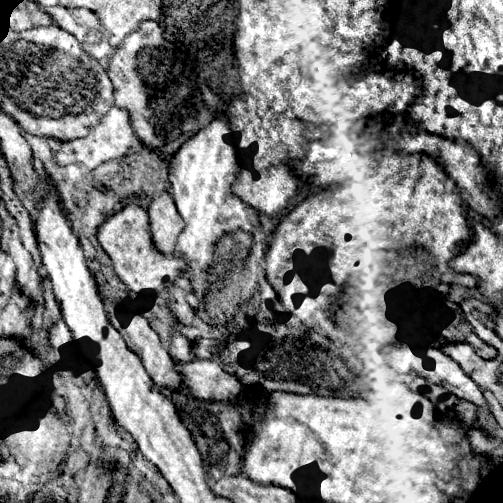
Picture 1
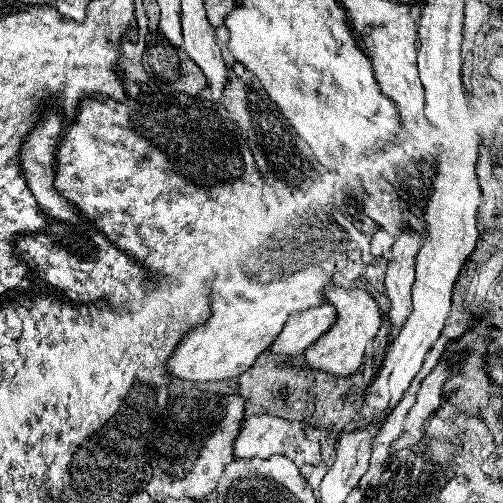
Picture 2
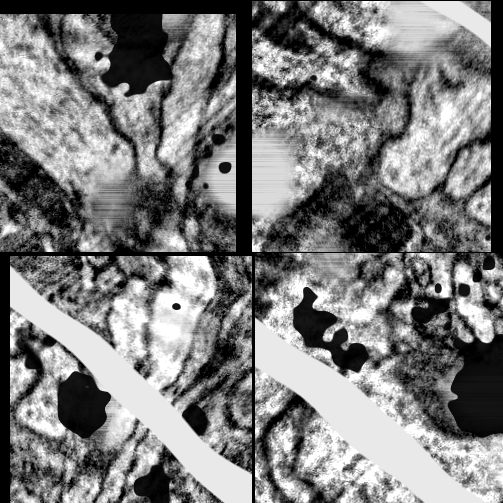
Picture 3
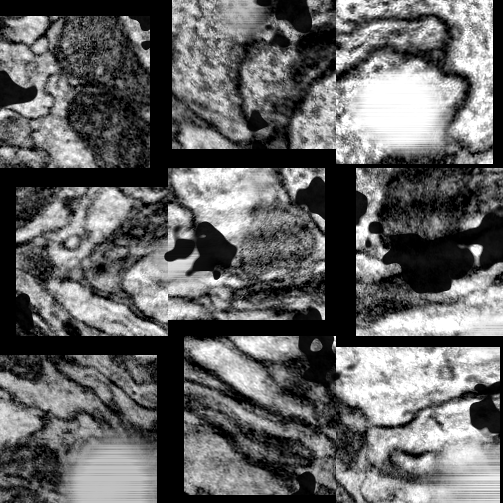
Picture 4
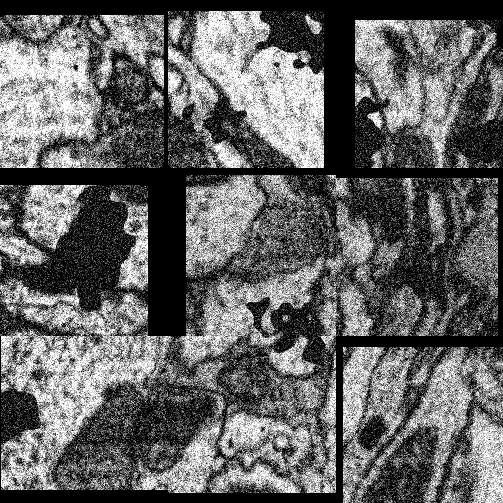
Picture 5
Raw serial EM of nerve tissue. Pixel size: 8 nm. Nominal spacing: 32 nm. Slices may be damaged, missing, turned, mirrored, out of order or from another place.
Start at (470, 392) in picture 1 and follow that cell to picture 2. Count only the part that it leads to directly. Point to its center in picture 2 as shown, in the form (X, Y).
(200, 44)

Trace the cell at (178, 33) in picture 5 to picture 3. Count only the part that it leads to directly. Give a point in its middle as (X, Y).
(493, 294)

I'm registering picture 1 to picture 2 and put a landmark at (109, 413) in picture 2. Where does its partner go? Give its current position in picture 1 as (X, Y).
(236, 45)

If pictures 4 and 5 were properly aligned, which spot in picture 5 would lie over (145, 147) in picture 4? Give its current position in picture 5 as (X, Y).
(170, 391)

